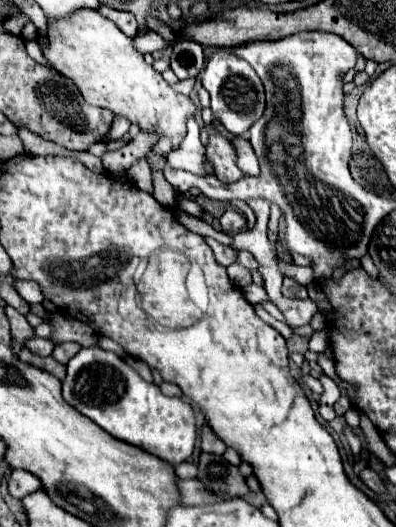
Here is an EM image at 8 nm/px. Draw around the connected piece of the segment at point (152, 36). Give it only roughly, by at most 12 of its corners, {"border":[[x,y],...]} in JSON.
{"border":[[138,31],[132,41],[140,53],[168,47],[156,31]]}

